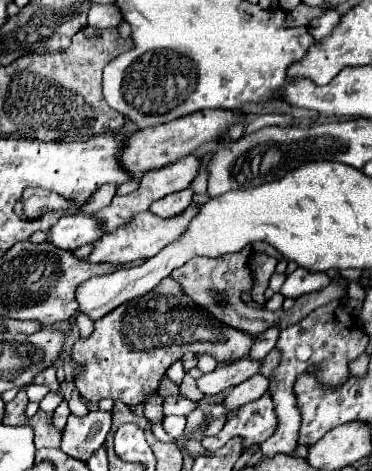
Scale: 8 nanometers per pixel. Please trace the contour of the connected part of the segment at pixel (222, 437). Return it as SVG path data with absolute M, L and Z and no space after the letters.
M265 393L257 401L243 405L237 413L229 415L225 427L215 437L205 437L203 447L207 451L217 451L223 447L231 437L243 437L243 449L251 447L253 443L263 443L275 431L277 417L273 409L271 395Z

